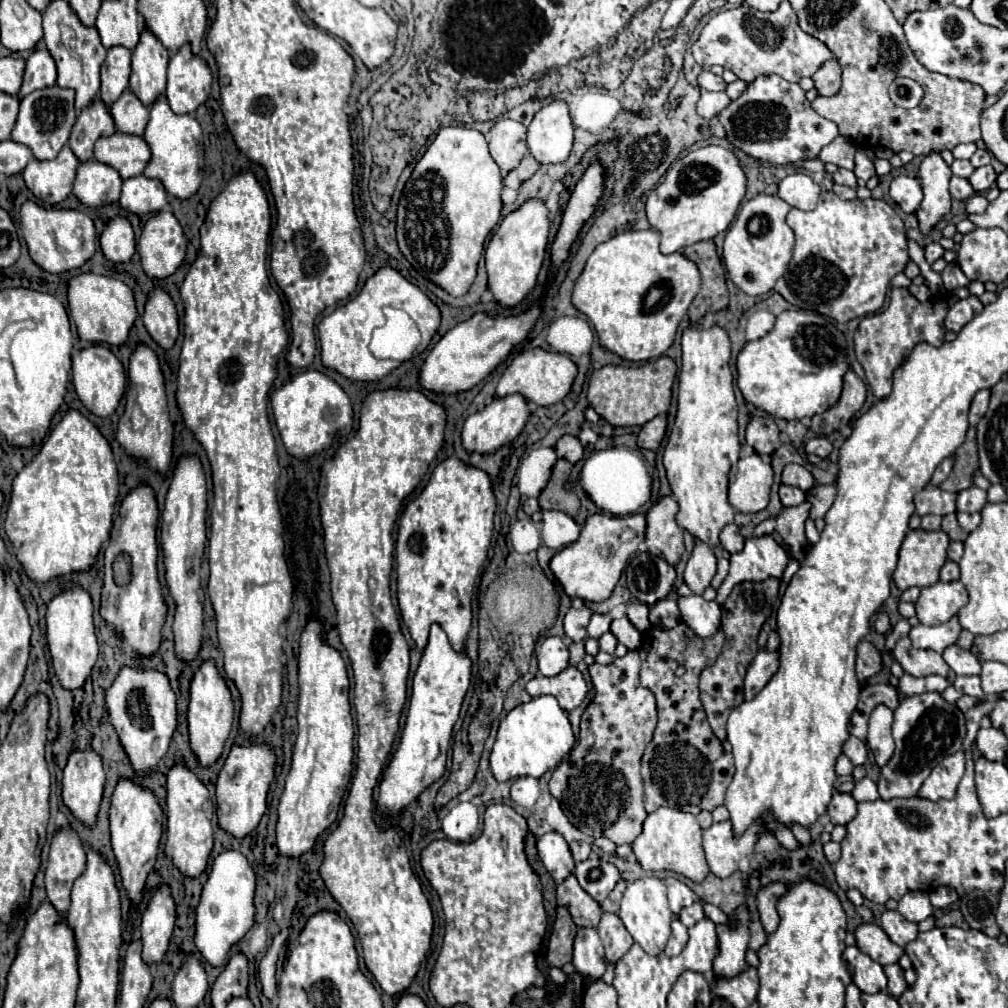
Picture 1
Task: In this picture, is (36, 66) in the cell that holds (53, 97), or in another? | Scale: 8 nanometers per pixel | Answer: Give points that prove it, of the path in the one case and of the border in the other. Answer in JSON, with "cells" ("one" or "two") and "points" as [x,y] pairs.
{"cells":"two","points":[[20,99],[25,98],[31,92],[35,92],[35,90],[42,90],[43,88],[50,88],[56,85]]}

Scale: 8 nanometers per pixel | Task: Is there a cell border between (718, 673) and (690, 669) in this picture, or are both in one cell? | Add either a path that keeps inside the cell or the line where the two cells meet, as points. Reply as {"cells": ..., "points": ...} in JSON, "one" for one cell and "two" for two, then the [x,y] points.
{"cells":"two","points":[[720,627],[725,633],[723,649],[715,663],[701,672],[698,687],[706,719],[709,721],[713,734],[722,741]]}

